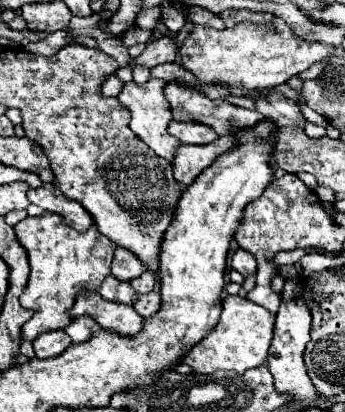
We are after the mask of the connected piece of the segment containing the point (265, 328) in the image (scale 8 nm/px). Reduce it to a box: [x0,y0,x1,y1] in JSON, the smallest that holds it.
[182,296,274,374]

